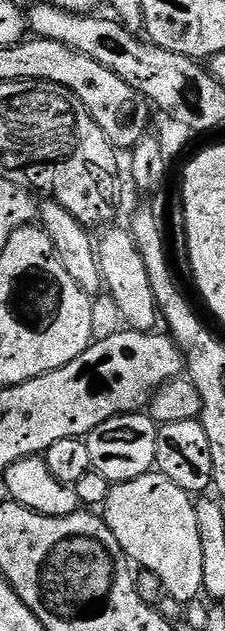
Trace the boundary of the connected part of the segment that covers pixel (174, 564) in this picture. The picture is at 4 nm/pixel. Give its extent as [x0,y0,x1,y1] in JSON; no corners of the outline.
[103,472,205,604]

